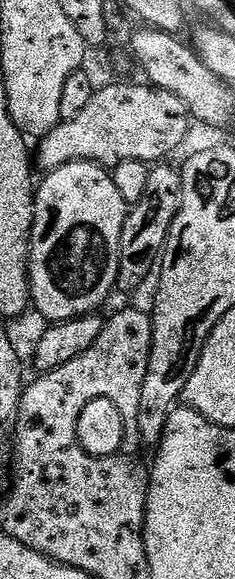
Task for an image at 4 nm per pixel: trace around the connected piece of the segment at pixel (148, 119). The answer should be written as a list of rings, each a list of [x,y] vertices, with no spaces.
[[[113,83],[106,86],[104,89],[97,89],[93,97],[90,99],[90,103],[79,112],[78,115],[70,119],[69,121],[61,120],[60,124],[54,126],[54,128],[47,133],[44,137],[39,138],[38,145],[40,145],[40,157],[38,153],[38,161],[44,165],[44,167],[55,167],[57,165],[65,165],[71,161],[97,161],[99,165],[105,167],[115,167],[118,163],[123,161],[142,161],[145,163],[160,163],[165,159],[171,158],[178,147],[182,139],[186,138],[188,126],[190,124],[190,114],[186,103],[182,103],[182,99],[178,99],[178,95],[170,95],[170,91],[162,91],[147,83],[141,83],[141,85],[119,85],[119,83]]]

